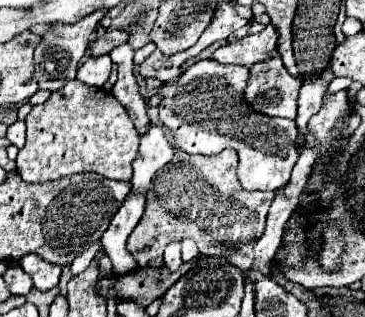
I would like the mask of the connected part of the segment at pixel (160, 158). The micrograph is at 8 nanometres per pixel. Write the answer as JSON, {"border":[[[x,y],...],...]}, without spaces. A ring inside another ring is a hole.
{"border":[[[150,126],[150,130],[140,138],[140,150],[134,160],[134,174],[130,180],[132,194],[148,194],[154,174],[172,160],[174,146],[164,136],[160,126]]]}

